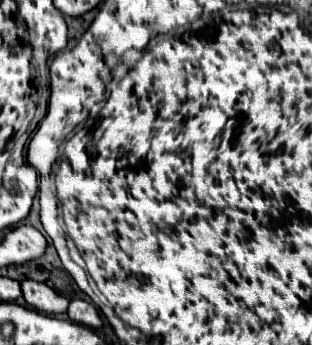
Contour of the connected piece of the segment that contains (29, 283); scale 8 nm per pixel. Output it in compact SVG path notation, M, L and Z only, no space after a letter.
M25 279L21 281L21 289L23 289L23 297L27 301L27 305L31 305L33 309L41 311L41 313L49 313L49 315L59 315L67 311L69 301L55 293L53 287L33 281L33 279Z

